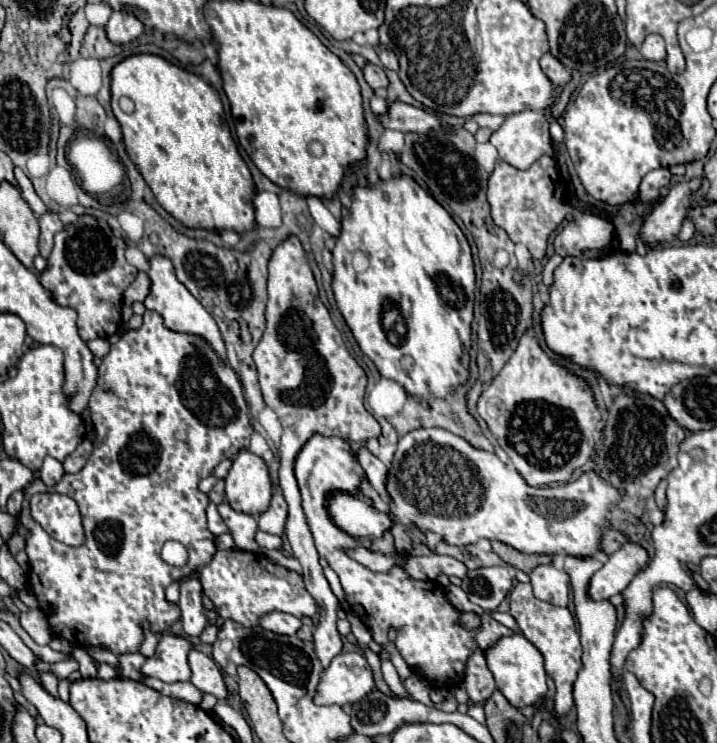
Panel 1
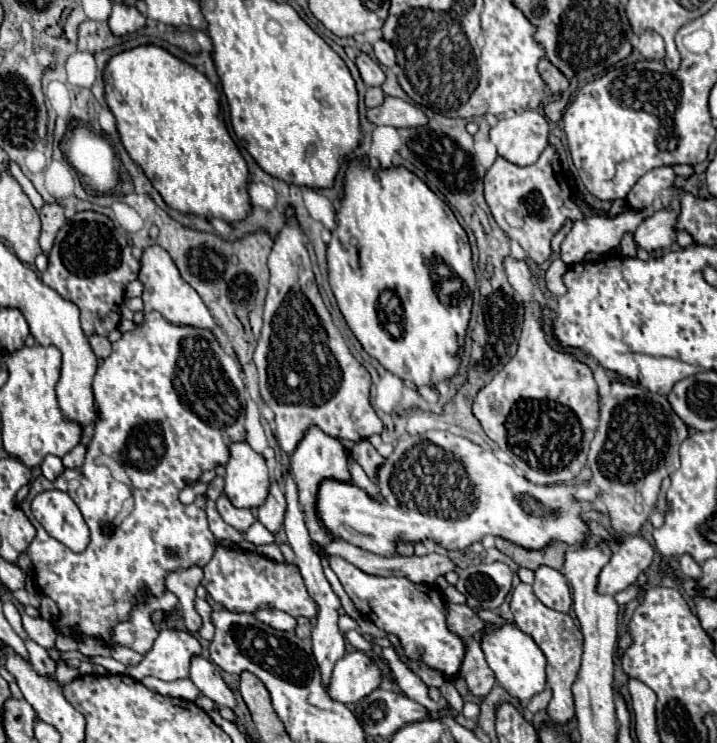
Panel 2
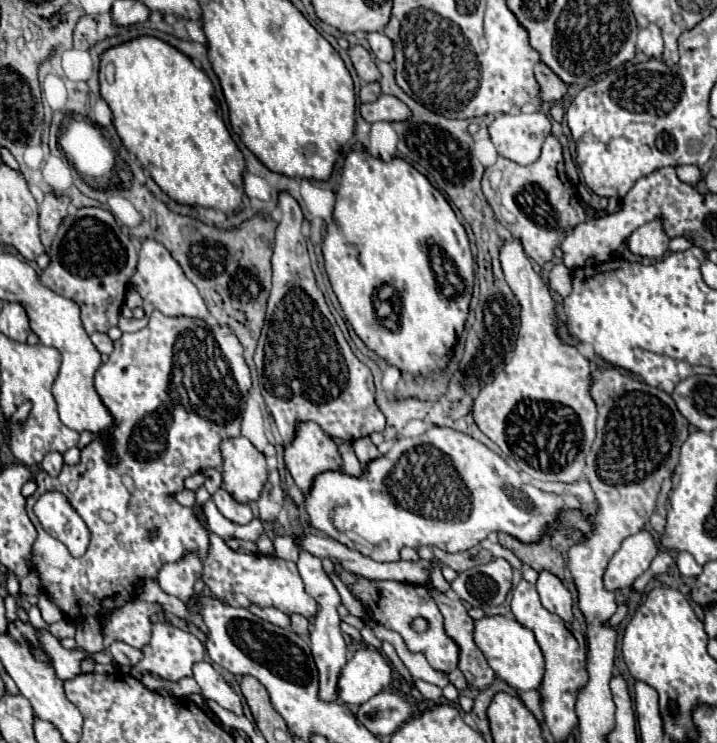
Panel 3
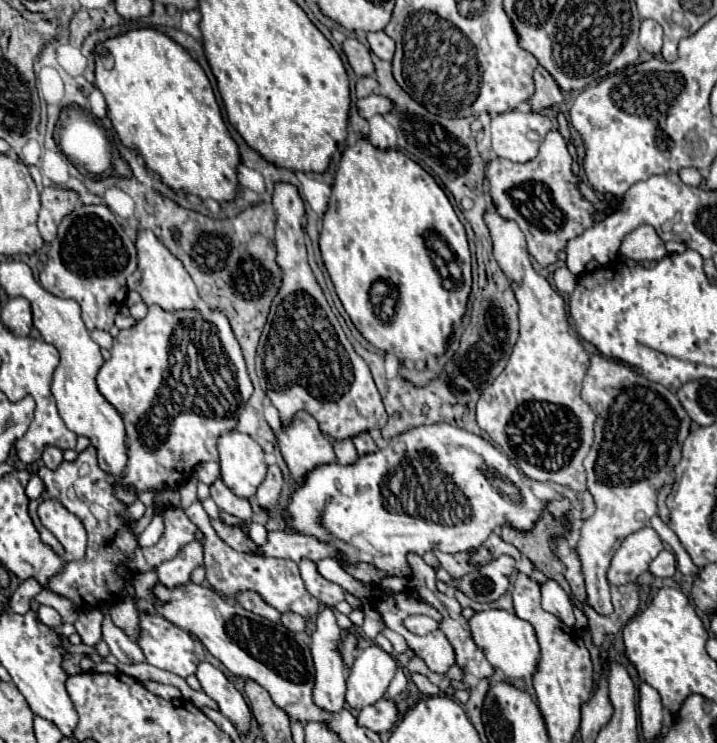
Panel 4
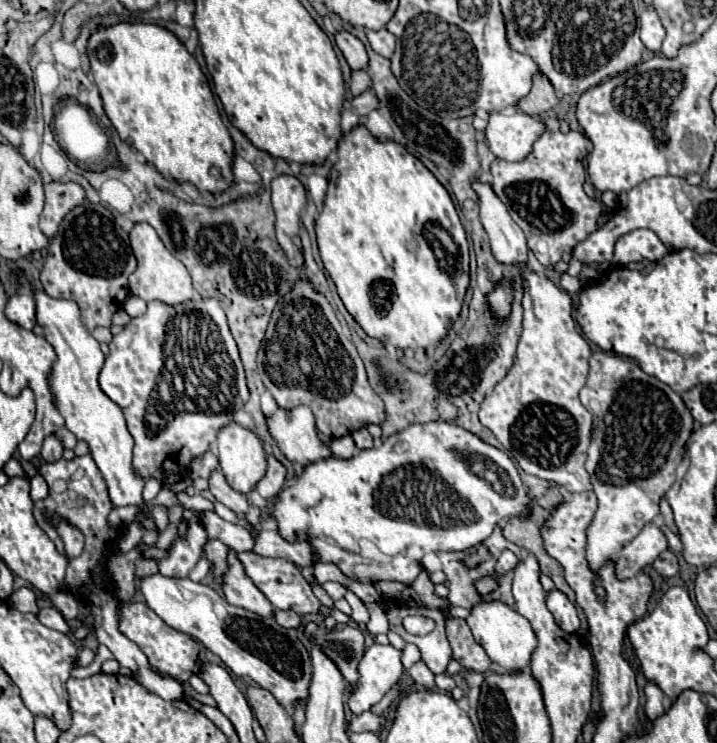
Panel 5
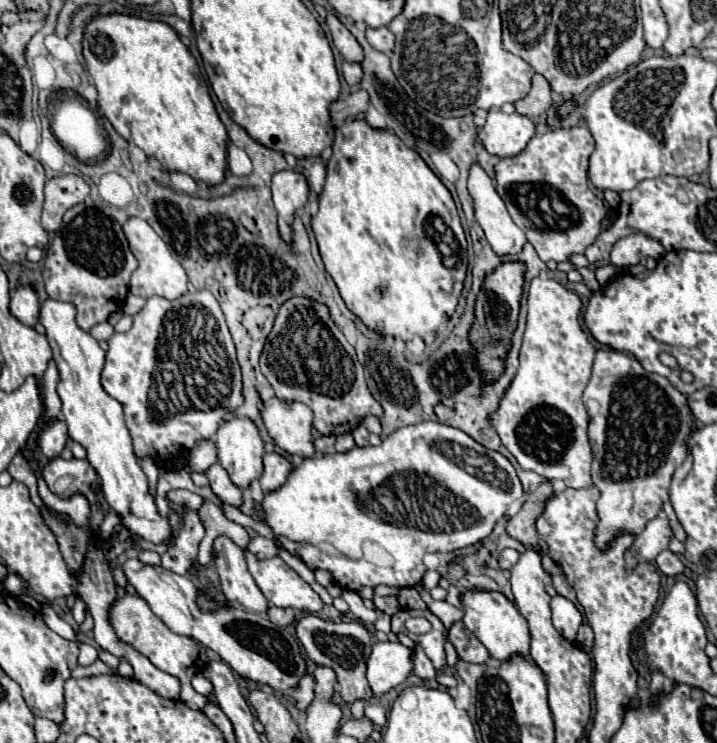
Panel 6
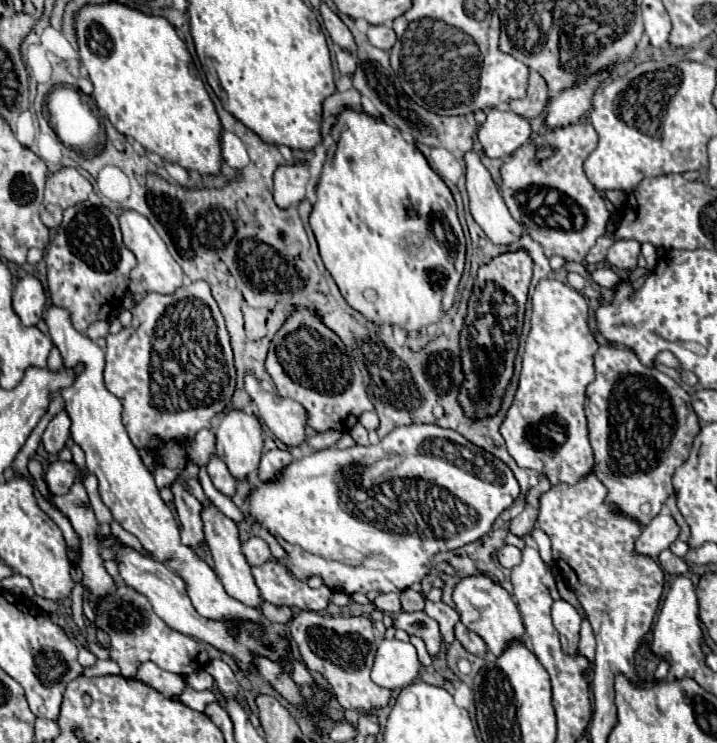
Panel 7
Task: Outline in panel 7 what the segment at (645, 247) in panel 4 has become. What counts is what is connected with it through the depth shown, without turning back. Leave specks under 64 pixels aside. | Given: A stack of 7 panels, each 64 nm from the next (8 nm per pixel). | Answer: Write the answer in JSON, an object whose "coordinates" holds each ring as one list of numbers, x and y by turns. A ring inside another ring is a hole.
{"coordinates":[[618,240,614,246,608,250,606,262,622,268,622,270,632,270,638,266,638,256,640,256,640,242,638,240]]}

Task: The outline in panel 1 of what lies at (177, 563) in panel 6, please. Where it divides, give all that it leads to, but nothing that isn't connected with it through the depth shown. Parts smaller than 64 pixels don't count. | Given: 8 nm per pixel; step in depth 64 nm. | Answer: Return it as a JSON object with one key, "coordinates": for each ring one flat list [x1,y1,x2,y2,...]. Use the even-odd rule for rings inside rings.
{"coordinates":[[184,580,180,586,180,602,182,610,182,624,184,632,188,636,200,636,204,626,206,626,206,616,204,616,204,606,202,606,202,588,200,582,194,580]]}

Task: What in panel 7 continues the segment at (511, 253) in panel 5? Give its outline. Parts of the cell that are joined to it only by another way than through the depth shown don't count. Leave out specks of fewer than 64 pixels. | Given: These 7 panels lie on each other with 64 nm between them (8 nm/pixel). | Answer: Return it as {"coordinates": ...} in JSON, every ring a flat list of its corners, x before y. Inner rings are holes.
{"coordinates":[[472,150,466,154,466,188,468,188,468,196,470,196,470,212,474,216,474,220,480,224,480,228,486,232,486,236,494,242,494,244,502,244,502,246,510,246,514,242,518,242,524,234,524,228,510,216,490,172,482,166,480,156]]}

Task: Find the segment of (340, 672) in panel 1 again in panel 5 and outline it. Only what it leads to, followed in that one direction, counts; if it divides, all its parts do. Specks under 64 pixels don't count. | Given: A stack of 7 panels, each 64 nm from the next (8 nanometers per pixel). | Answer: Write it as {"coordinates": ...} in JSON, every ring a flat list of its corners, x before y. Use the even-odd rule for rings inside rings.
{"coordinates":[[372,644,364,652,358,664,358,686,348,696,348,706,354,714,376,706,390,686,398,682,398,678,404,674,400,658,402,652,390,644]]}

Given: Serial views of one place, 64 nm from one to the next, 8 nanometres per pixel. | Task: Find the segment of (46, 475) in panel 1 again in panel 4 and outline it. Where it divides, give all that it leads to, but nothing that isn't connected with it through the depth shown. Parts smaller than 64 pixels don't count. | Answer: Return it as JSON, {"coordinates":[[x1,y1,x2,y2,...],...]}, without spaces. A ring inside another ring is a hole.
{"coordinates":[[48,446,44,450,44,454,42,454,42,462,44,462,46,468,56,470,60,466,60,462,62,462,62,452,58,448,54,448,54,446]]}

